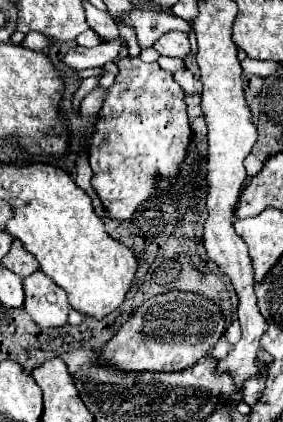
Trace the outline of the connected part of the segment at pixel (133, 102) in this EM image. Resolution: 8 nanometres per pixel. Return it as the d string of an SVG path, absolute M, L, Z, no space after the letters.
M121 58L117 66L119 74L115 78L115 84L107 90L103 108L99 112L97 132L91 140L89 164L93 170L91 184L105 206L105 216L123 222L131 218L131 214L155 192L155 176L173 178L177 174L191 138L191 126L185 112L187 106L183 102L185 94L173 80L171 72L161 70L157 62L145 64L141 58Z

